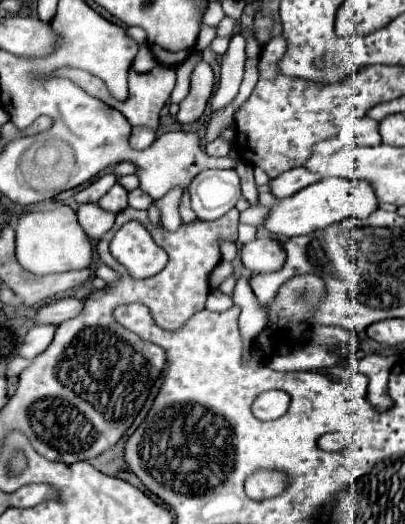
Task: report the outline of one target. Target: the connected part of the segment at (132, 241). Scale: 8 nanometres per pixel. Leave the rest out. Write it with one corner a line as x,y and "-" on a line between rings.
139,221
125,223
111,241
111,255
135,279
145,279
159,273
167,265
167,253
151,241
151,235

